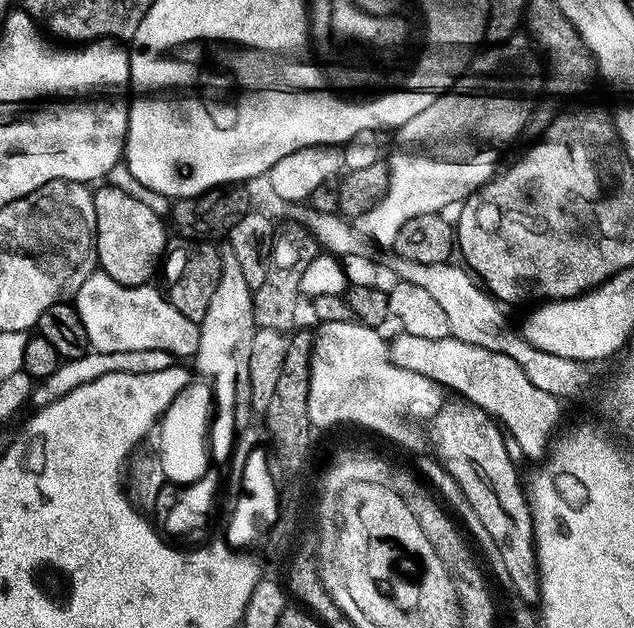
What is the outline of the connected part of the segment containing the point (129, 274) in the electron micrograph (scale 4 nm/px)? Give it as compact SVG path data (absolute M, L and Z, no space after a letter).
M97 187L92 193L94 198L94 214L96 215L96 258L98 261L99 271L106 273L110 278L114 278L114 282L118 282L122 286L142 286L143 284L149 283L153 278L152 275L157 275L158 269L162 264L162 257L169 247L170 239L168 240L169 229L166 227L164 229L164 224L160 221L160 216L147 204L144 200L139 200L136 196L131 196L124 188L100 188Z

